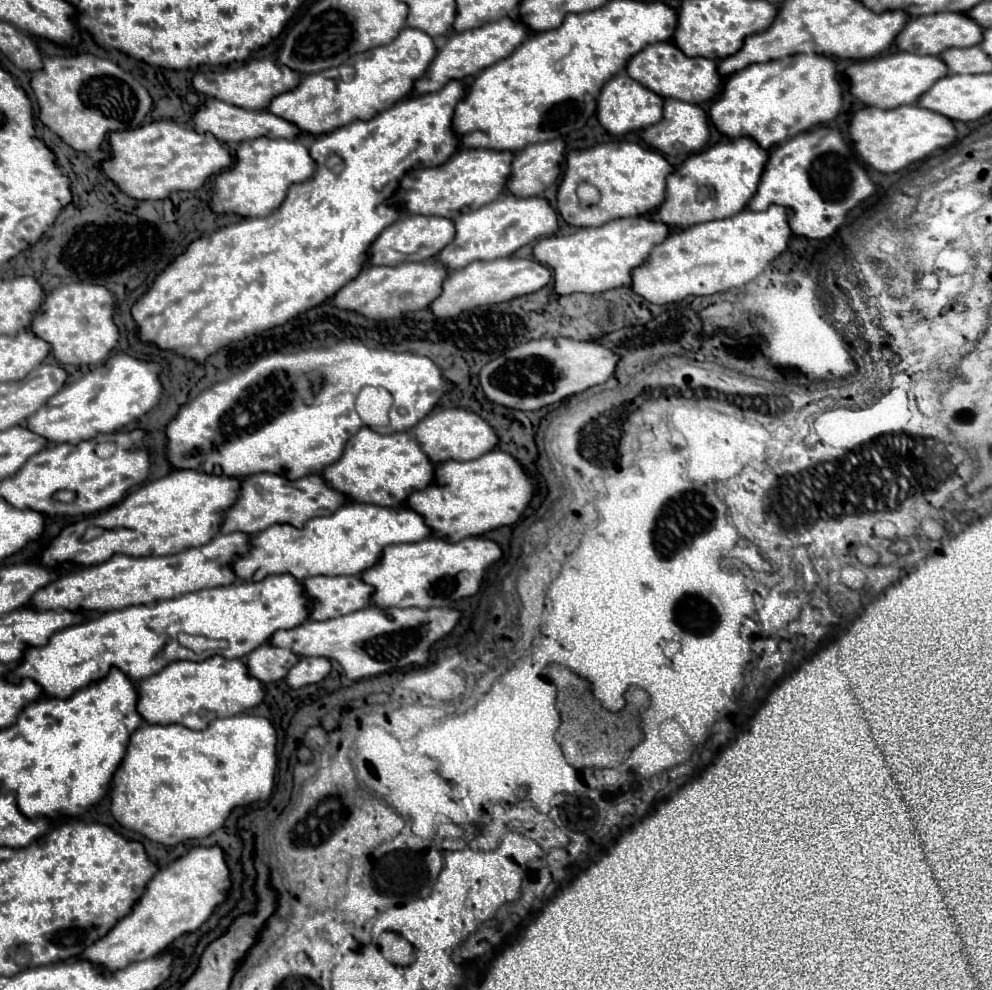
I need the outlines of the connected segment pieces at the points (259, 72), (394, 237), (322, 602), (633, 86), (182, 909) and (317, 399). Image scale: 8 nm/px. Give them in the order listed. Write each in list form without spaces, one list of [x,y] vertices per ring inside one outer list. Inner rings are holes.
[[[253,59],[237,69],[197,73],[193,77],[193,87],[197,93],[239,105],[243,109],[267,109],[273,97],[295,89],[299,85],[299,79],[299,73],[291,73],[291,69],[279,69],[279,65],[275,65],[275,59]]]
[[[403,215],[389,225],[377,241],[371,245],[371,265],[399,265],[403,261],[427,261],[433,259],[443,247],[455,239],[455,223],[447,217],[427,215]]]
[[[317,575],[305,579],[303,585],[307,587],[307,595],[313,597],[315,611],[309,615],[309,619],[315,621],[341,617],[353,613],[355,609],[365,609],[371,605],[371,597],[375,593],[375,589],[359,575]]]
[[[627,73],[625,75],[615,75],[611,81],[605,83],[605,87],[599,95],[597,119],[613,135],[643,131],[649,125],[655,125],[663,119],[663,97],[659,97],[651,89],[643,87],[639,81],[631,79]]]
[[[217,845],[215,847],[193,847],[185,857],[175,859],[169,867],[159,871],[149,881],[143,897],[135,903],[133,911],[127,917],[123,917],[103,939],[87,947],[83,957],[103,965],[105,969],[123,969],[123,965],[129,965],[131,961],[145,961],[147,957],[155,957],[159,951],[167,949],[183,933],[191,933],[199,929],[211,917],[215,907],[227,899],[229,891],[231,891],[231,877],[229,877],[229,867],[227,867],[223,849]]]
[[[337,343],[331,349],[307,349],[303,353],[273,353],[271,357],[261,357],[235,377],[215,383],[191,403],[183,405],[167,427],[167,459],[173,469],[211,473],[215,467],[221,467],[227,477],[287,471],[285,475],[289,479],[299,479],[307,473],[321,473],[343,455],[349,437],[363,427],[355,411],[355,397],[365,385],[383,387],[395,399],[391,425],[377,429],[379,433],[413,429],[439,405],[439,399],[455,387],[429,357],[417,353],[391,353],[389,349],[371,349],[361,343]]]

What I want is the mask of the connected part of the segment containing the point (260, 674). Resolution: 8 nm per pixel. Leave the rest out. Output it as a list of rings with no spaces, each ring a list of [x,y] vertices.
[[[269,643],[247,655],[249,673],[263,683],[285,679],[285,675],[295,663],[299,663],[299,655],[295,655],[291,649],[273,647]]]

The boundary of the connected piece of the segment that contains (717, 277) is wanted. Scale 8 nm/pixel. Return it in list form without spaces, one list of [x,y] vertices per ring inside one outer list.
[[[771,205],[767,211],[743,209],[735,217],[673,231],[663,245],[651,251],[651,261],[647,261],[647,265],[631,271],[631,289],[649,303],[665,305],[691,295],[713,295],[731,287],[743,287],[787,249],[791,239],[791,215],[793,211],[789,207]]]

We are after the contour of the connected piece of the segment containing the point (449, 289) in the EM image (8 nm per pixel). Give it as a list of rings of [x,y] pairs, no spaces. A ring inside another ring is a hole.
[[[505,257],[493,261],[473,261],[464,269],[449,269],[449,277],[443,283],[443,293],[431,303],[431,309],[437,317],[453,317],[461,311],[475,309],[479,305],[503,303],[517,299],[521,295],[535,293],[551,283],[551,271],[543,263],[535,259],[519,259],[519,257]]]

